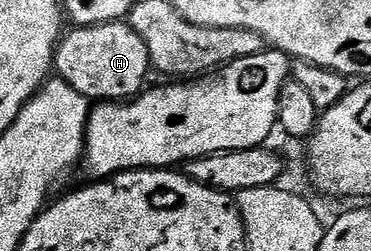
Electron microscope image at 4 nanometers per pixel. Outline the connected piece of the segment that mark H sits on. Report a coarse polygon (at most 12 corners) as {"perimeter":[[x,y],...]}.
{"perimeter":[[128,21],[69,30],[55,74],[89,101],[141,94],[151,67]]}

